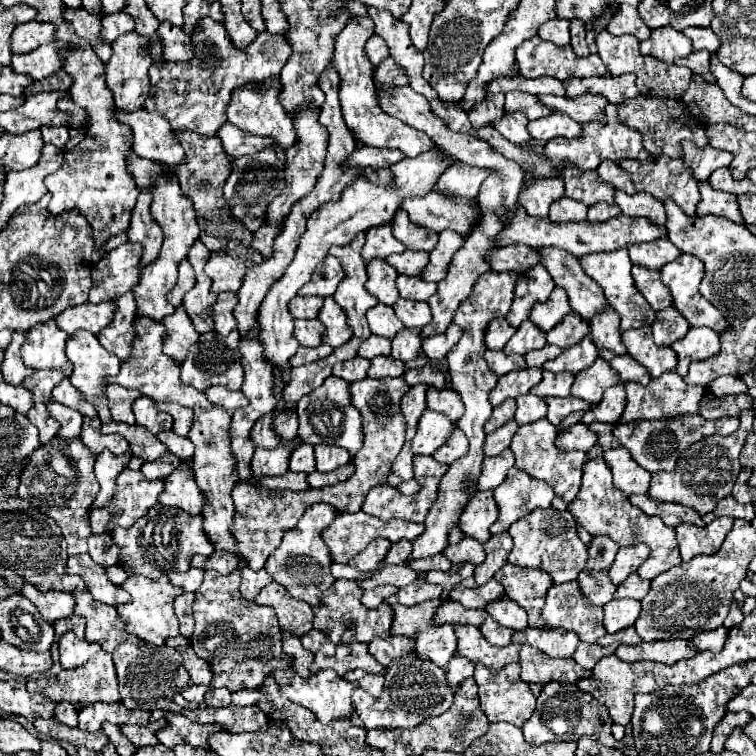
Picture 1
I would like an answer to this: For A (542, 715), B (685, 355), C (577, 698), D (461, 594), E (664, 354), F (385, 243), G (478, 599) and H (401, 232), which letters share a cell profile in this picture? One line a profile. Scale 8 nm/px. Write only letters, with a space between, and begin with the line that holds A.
A C
B
D G
E
F
H

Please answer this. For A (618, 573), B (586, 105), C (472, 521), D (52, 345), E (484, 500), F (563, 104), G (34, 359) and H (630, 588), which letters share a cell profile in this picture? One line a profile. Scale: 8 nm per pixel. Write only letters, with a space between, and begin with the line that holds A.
A
B F
C E
D G
H

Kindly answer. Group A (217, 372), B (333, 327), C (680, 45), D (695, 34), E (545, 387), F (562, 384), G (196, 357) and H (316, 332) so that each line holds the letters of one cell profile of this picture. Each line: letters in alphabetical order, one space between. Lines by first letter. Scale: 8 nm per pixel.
A G
B
C
D
E F
H

